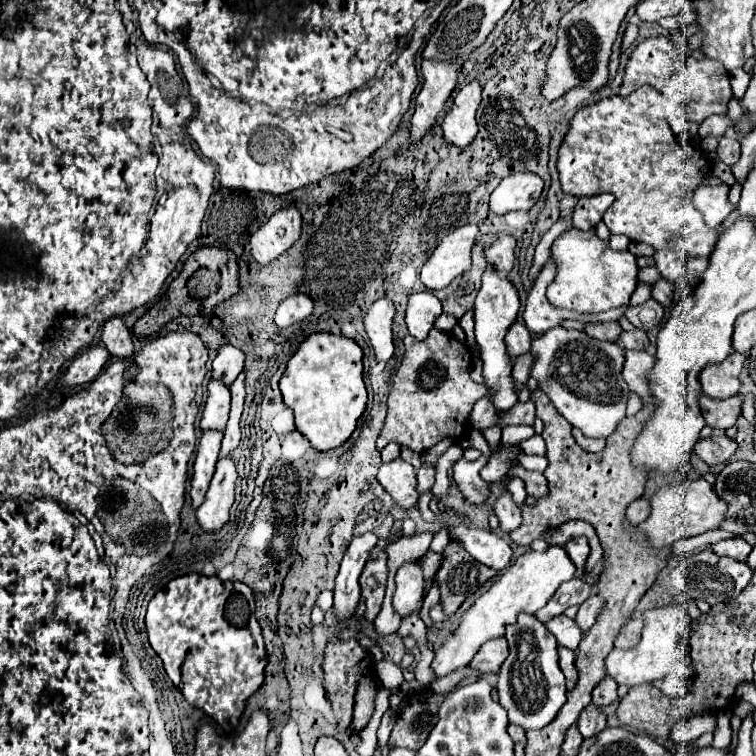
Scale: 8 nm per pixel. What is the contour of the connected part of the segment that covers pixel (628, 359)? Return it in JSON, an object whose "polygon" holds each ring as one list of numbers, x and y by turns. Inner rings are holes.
{"polygon":[[625,351,625,369,623,377,631,391,635,391,643,401,651,399,651,389,647,383,649,371,653,369,655,359,647,351]]}

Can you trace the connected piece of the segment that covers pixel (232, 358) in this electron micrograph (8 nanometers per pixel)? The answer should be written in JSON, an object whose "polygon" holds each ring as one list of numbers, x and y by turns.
{"polygon":[[229,343,221,345,217,357,213,359,213,377,231,385,237,379,237,375,243,371,243,361,245,361,245,353,241,349]]}

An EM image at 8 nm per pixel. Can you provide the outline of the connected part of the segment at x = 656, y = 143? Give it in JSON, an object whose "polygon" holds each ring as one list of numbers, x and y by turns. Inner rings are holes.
{"polygon":[[641,87,629,97,605,97,599,103,579,109,569,121,569,131,559,149,559,179,561,189,567,195,585,197,600,193,613,193,615,203,605,213,603,221,609,227,611,235,627,235,633,243,645,243,655,251,669,249,669,243,677,239,683,247,685,259,709,257,717,243,717,231,711,231,701,213,693,207,693,193,711,175,713,161,703,155,699,147,683,147,665,113,663,113,663,95,653,87]]}

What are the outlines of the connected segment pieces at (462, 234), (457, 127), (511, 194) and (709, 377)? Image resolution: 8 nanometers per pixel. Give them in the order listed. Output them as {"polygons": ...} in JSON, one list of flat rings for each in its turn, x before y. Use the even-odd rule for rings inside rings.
{"polygons":[[[465,225,449,233,427,263,421,267,421,281,427,289,445,289,455,277,463,275,471,267,471,247,475,243,477,225]],[[479,81,467,83,453,99,453,107,445,115,441,127,443,127,443,139,449,145,455,145,459,149,465,149,473,143,477,137,477,121,475,113,481,103,481,87]],[[511,173,505,177,497,189,491,193,489,207,497,215,505,215,509,211,529,211,543,191,543,179,533,173]],[[731,351,729,357,723,359,721,363,707,365,699,375,703,395,711,399,729,399,737,395,741,389,739,373,743,369,743,361,745,361,745,355]]]}

